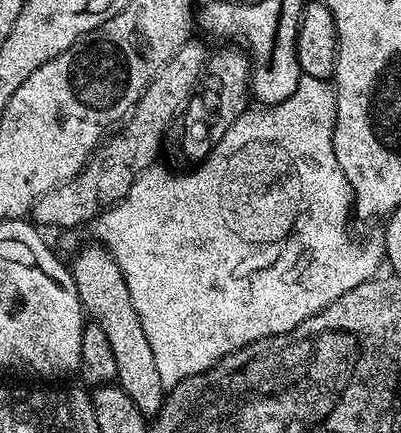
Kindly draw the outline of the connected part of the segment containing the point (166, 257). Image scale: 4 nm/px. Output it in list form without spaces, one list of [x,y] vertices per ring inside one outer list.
[[[313,80],[303,81],[301,87],[295,92],[294,97],[284,100],[275,106],[267,106],[265,108],[247,109],[246,113],[238,117],[238,122],[232,124],[232,128],[228,132],[224,132],[224,136],[216,144],[216,148],[212,148],[210,157],[205,162],[195,165],[187,174],[173,174],[168,167],[163,164],[155,164],[147,168],[144,172],[140,172],[140,176],[132,184],[132,188],[127,192],[126,197],[122,201],[117,202],[110,209],[105,210],[103,214],[98,215],[92,223],[92,229],[99,243],[105,246],[108,253],[114,257],[116,264],[120,264],[120,272],[124,272],[124,280],[128,284],[128,296],[132,296],[132,306],[136,308],[136,316],[140,316],[140,324],[144,324],[144,333],[148,335],[148,344],[152,348],[152,352],[156,354],[156,369],[160,371],[160,380],[168,388],[180,384],[180,380],[184,380],[188,376],[196,376],[200,372],[204,372],[208,368],[212,368],[222,358],[223,351],[236,352],[240,348],[244,348],[248,344],[252,344],[250,334],[259,334],[262,338],[271,338],[277,334],[286,334],[292,328],[296,328],[304,320],[308,320],[316,312],[320,312],[324,308],[328,308],[328,304],[332,304],[338,299],[342,292],[352,292],[352,288],[356,288],[356,284],[364,284],[368,279],[375,277],[379,273],[378,262],[374,259],[374,249],[379,249],[380,242],[377,237],[370,238],[367,242],[353,242],[350,239],[350,218],[352,219],[352,207],[354,204],[354,190],[348,184],[348,176],[344,176],[344,168],[340,168],[340,160],[336,160],[336,148],[334,147],[334,119],[336,112],[335,104],[338,103],[337,93],[333,89],[328,88],[326,82],[316,82]]]

